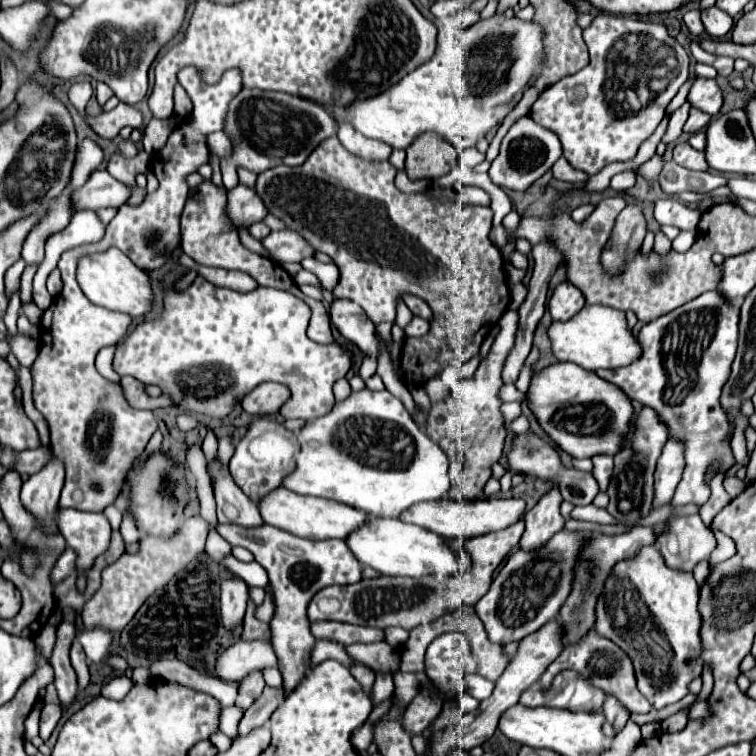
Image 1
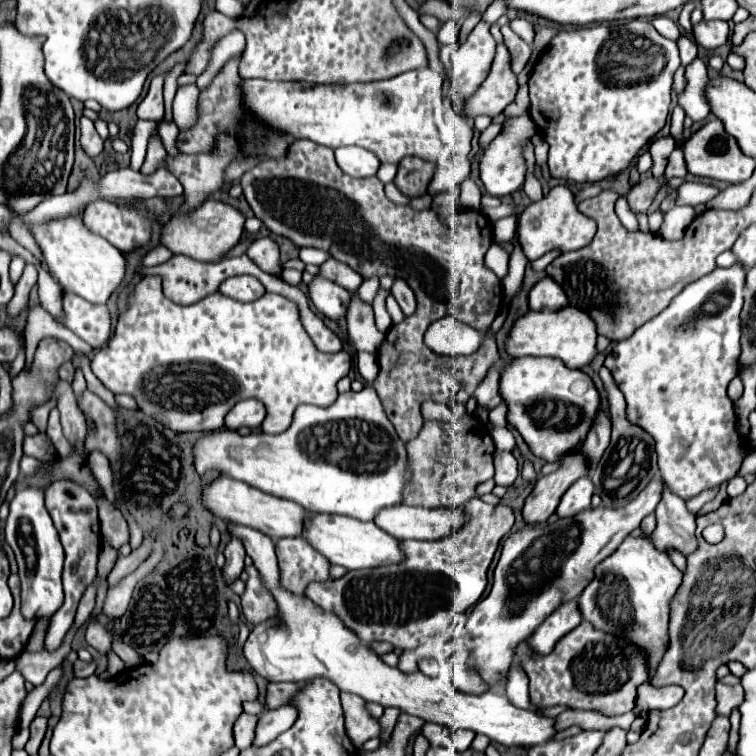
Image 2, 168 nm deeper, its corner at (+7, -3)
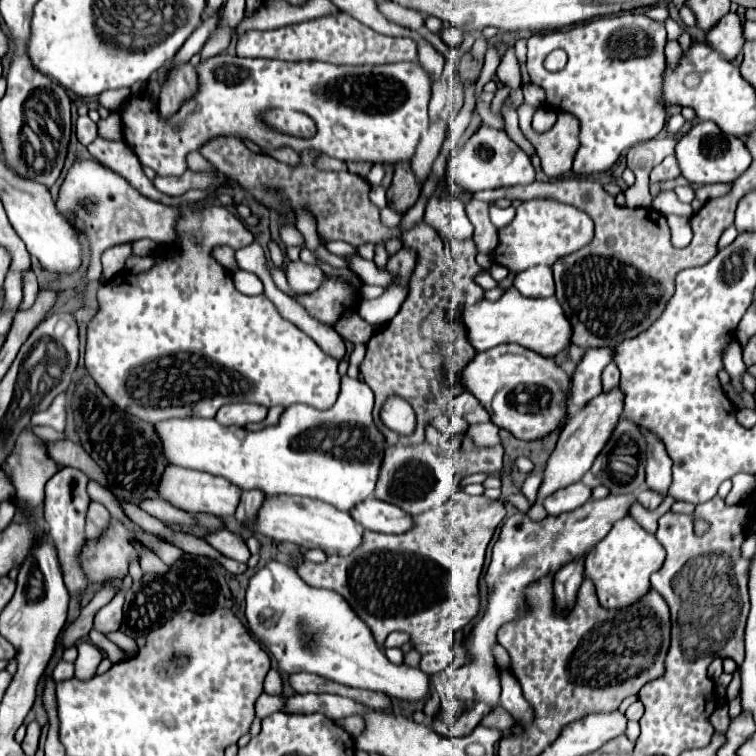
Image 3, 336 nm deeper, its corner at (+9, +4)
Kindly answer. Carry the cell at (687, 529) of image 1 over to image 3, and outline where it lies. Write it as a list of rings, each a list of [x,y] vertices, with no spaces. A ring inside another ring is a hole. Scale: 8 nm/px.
[[[644,429],[644,435],[648,437],[648,465],[646,465],[646,485],[648,489],[668,495],[668,489],[672,485],[672,461],[664,449],[664,445]]]

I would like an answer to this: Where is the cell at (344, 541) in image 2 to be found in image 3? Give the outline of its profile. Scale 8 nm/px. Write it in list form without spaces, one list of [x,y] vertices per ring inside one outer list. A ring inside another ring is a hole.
[[[266,497],[254,529],[276,541],[290,541],[302,549],[322,549],[326,555],[346,557],[364,543],[366,529],[348,513],[308,497]]]

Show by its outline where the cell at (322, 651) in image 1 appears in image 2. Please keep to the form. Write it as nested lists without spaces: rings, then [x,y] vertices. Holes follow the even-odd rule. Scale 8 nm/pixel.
[[[228,524],[228,528],[232,536],[244,542],[246,554],[254,560],[264,588],[272,594],[280,610],[278,618],[256,624],[244,644],[244,656],[256,674],[264,676],[270,682],[326,678],[336,684],[340,692],[362,696],[366,702],[376,702],[384,708],[392,706],[426,722],[446,724],[450,730],[464,728],[476,734],[486,734],[492,742],[500,742],[504,746],[536,746],[554,736],[556,730],[552,718],[516,708],[504,694],[492,690],[486,690],[482,694],[466,694],[456,690],[452,684],[444,684],[444,680],[440,678],[428,678],[422,672],[406,674],[398,668],[390,668],[368,644],[364,644],[354,632],[350,632],[350,628],[346,628],[342,620],[334,616],[334,612],[318,608],[304,594],[292,596],[292,592],[282,590],[272,538],[248,526]]]

